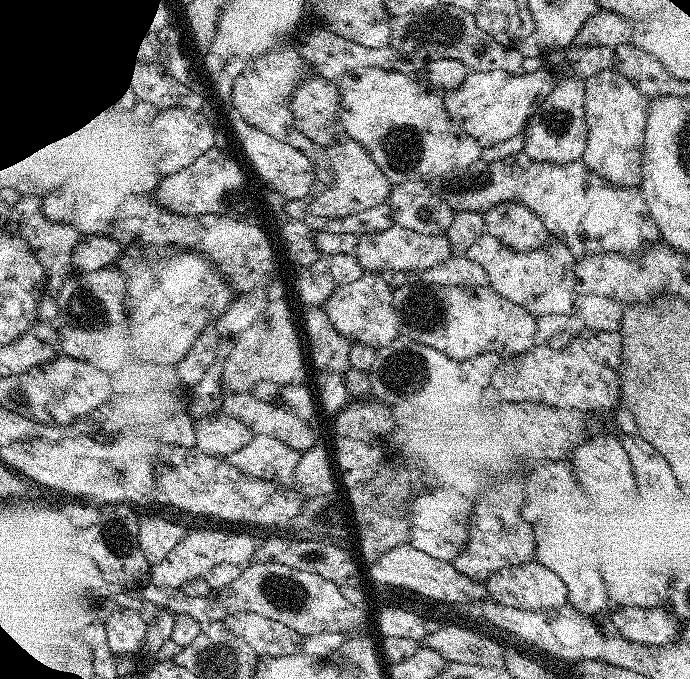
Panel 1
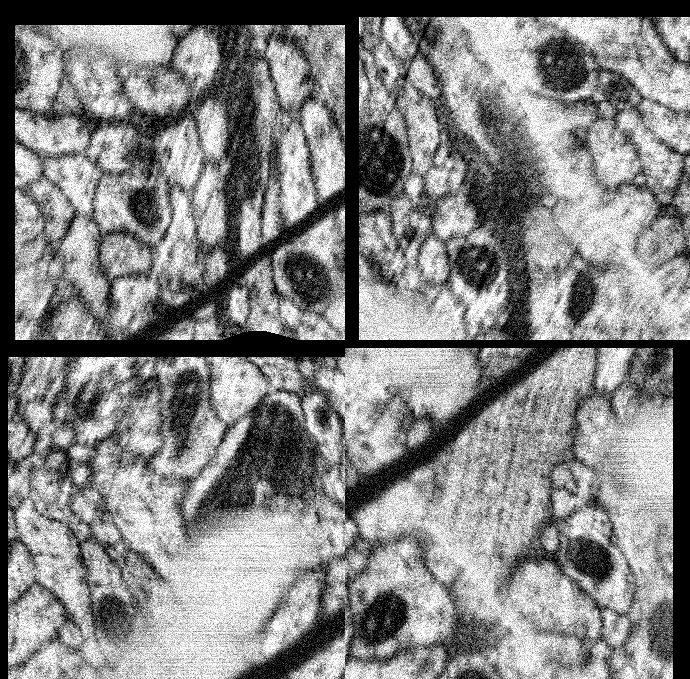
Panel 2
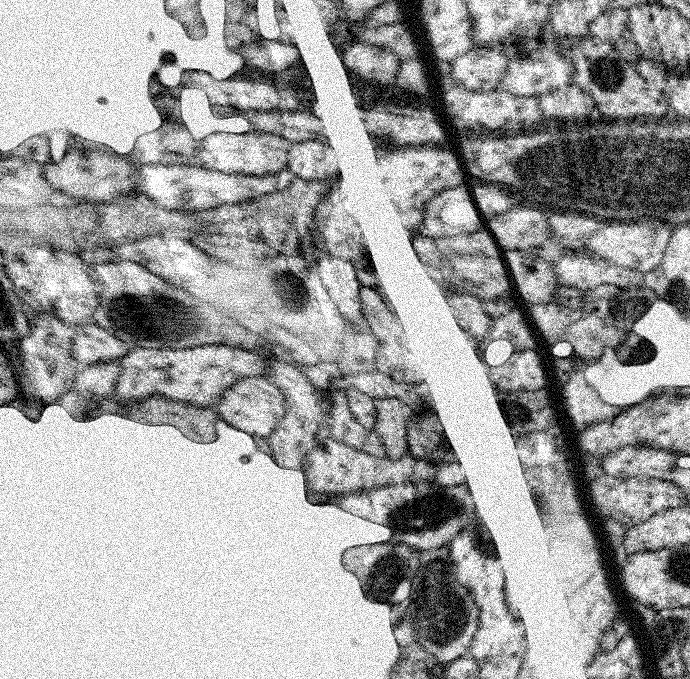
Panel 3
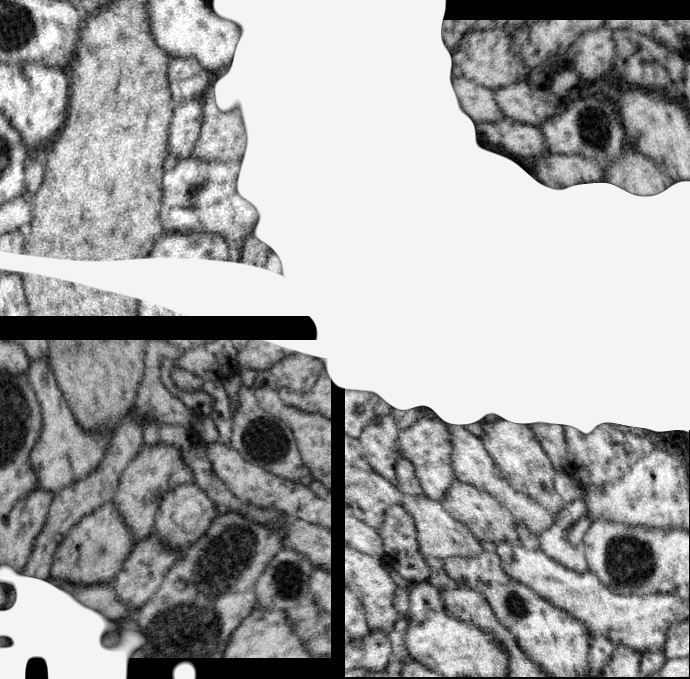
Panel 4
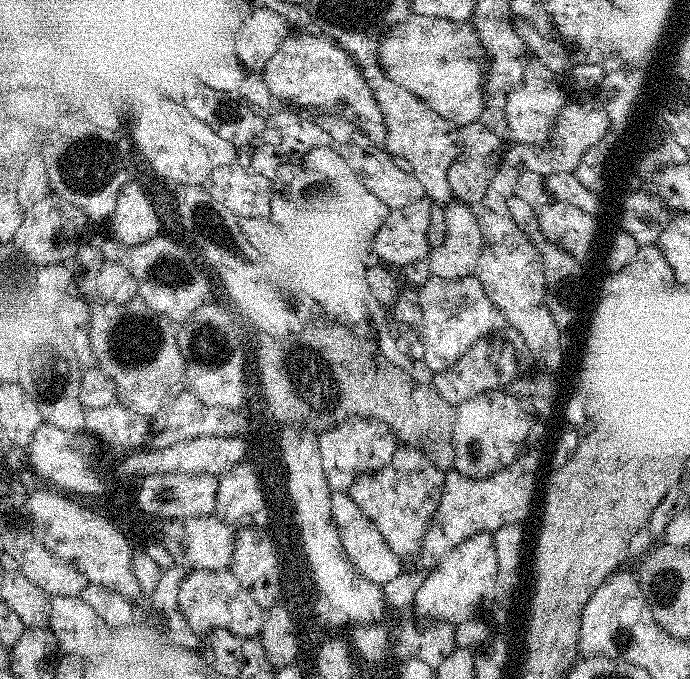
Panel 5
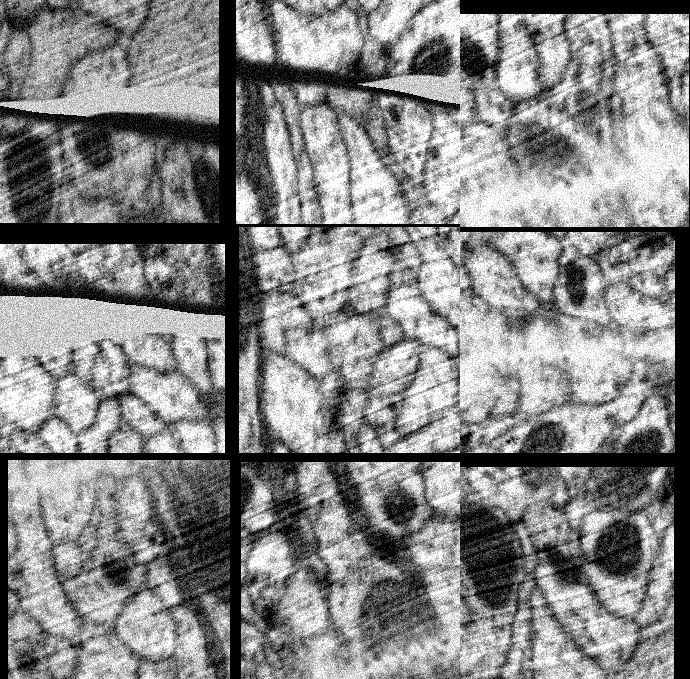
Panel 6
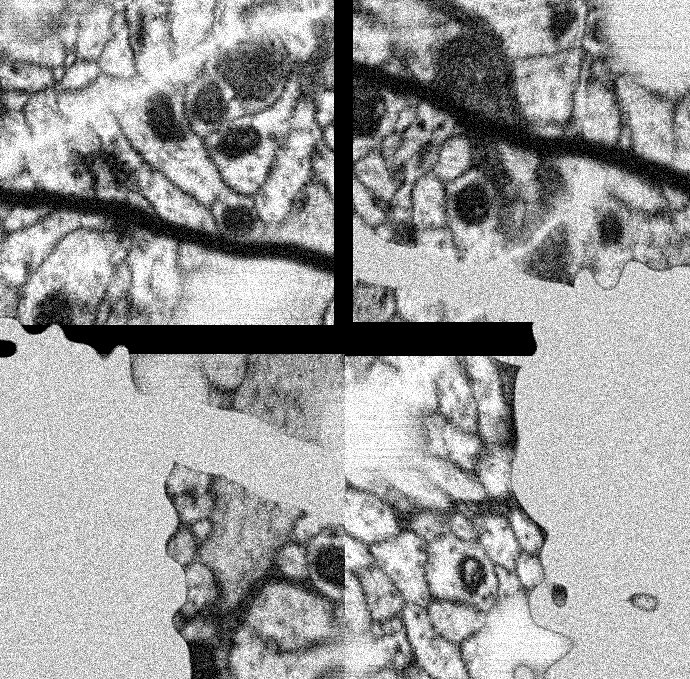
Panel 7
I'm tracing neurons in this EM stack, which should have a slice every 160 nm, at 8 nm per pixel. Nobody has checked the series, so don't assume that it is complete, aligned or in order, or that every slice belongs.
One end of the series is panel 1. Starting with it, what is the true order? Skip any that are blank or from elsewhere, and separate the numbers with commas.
1, 5, 4, 2, 7, 3, 6

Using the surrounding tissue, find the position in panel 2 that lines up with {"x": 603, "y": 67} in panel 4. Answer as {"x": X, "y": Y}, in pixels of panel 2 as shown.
{"x": 108, "y": 136}

